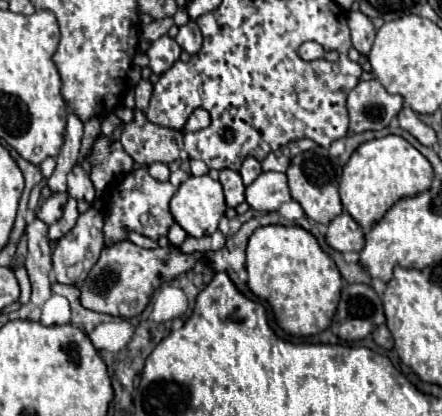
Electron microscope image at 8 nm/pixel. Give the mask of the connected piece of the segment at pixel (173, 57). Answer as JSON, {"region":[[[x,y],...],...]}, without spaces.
{"region":[[[168,34],[158,38],[156,42],[150,42],[150,46],[146,48],[146,56],[150,60],[150,68],[158,76],[162,72],[166,72],[180,58],[180,52],[182,52],[182,48]]]}

